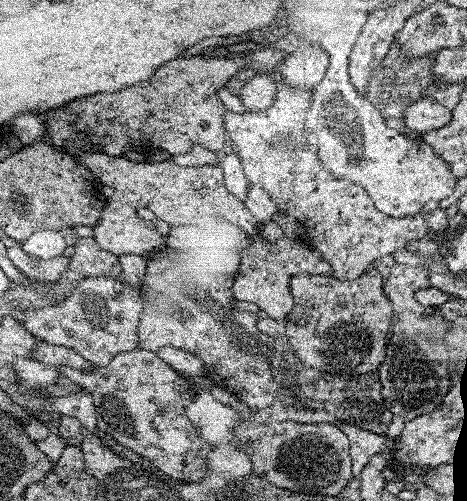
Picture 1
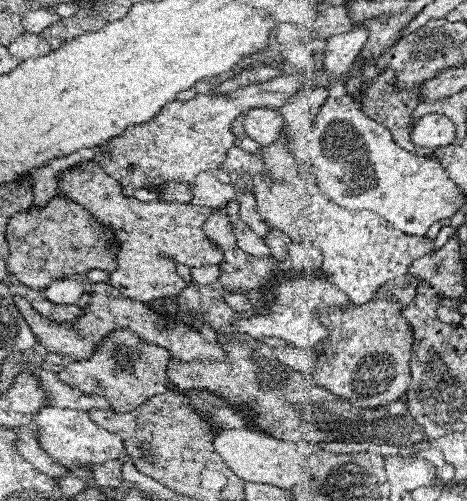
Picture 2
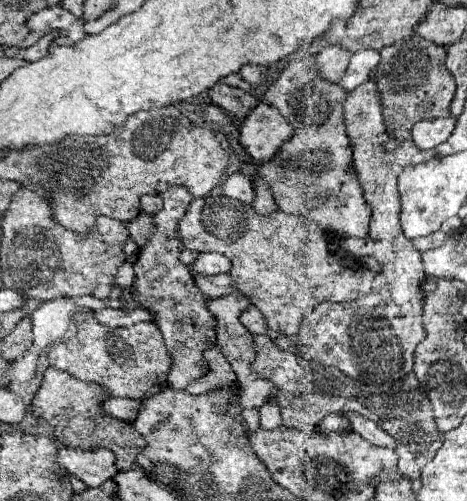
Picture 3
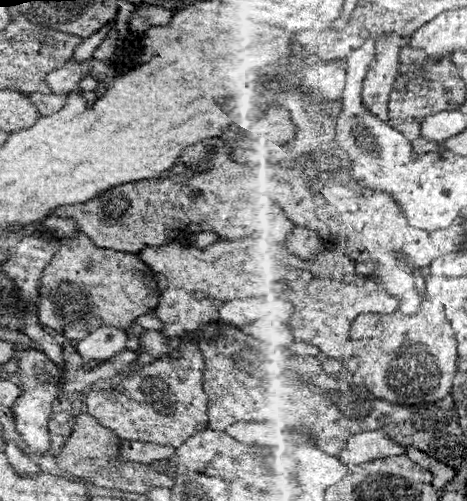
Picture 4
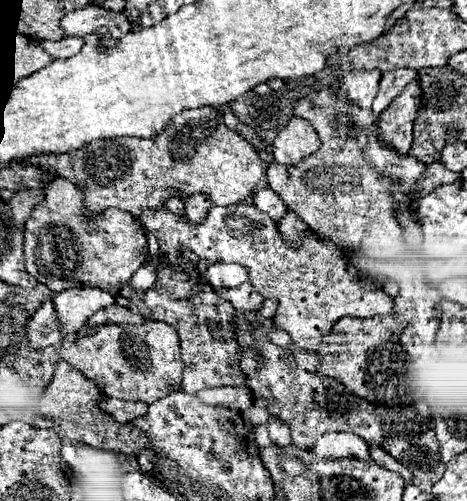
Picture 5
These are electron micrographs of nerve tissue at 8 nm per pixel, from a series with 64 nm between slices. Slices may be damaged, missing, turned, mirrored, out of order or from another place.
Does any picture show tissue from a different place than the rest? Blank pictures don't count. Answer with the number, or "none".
none

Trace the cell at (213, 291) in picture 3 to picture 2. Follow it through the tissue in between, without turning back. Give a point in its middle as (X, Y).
(239, 303)

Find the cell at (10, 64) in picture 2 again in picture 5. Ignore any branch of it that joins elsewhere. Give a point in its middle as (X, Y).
(69, 48)

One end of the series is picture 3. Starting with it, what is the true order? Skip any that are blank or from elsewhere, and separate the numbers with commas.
3, 5, 4, 1, 2

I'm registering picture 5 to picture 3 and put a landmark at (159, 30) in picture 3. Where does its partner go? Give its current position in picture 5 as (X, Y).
(198, 34)

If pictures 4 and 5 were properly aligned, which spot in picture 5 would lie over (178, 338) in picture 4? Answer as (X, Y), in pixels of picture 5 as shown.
(160, 299)

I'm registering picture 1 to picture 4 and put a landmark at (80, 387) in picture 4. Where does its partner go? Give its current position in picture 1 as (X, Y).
(17, 289)

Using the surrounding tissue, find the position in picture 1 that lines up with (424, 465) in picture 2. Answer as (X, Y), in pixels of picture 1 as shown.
(387, 447)

